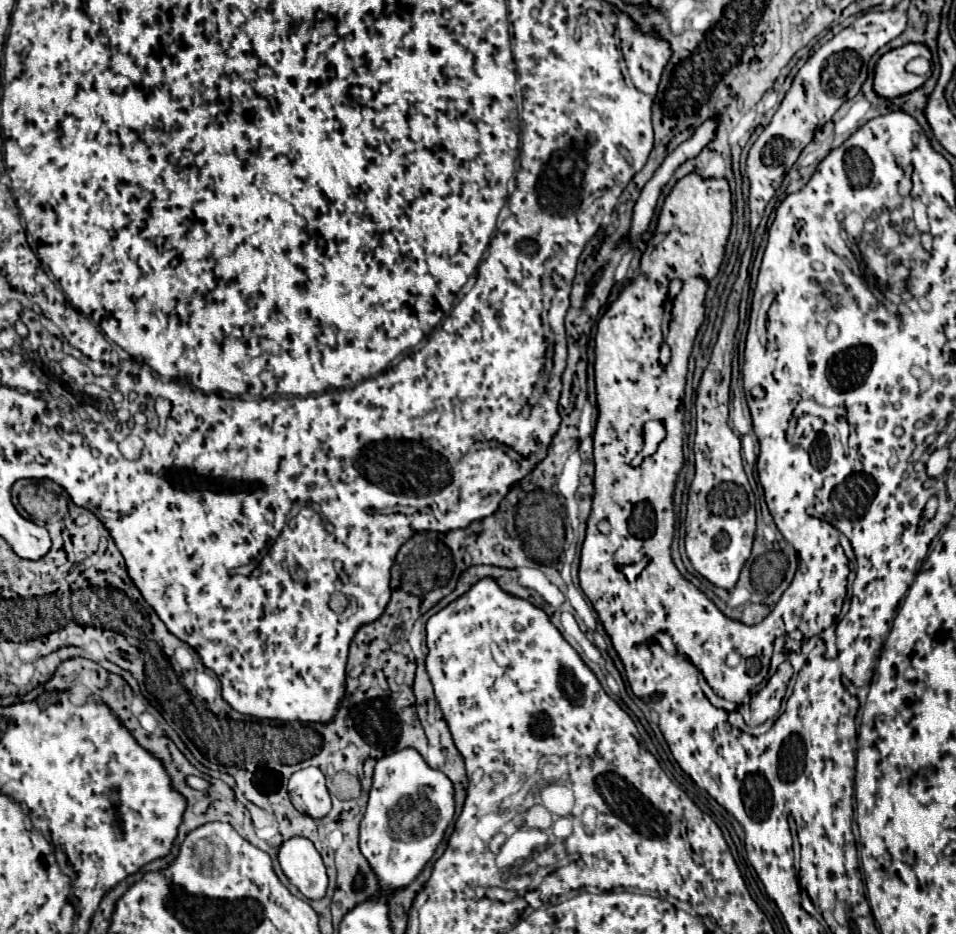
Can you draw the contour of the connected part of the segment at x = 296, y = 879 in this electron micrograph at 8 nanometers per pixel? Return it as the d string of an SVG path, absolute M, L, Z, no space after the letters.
M293 836L279 846L279 864L293 886L309 898L317 900L325 896L327 872L321 854L307 838Z

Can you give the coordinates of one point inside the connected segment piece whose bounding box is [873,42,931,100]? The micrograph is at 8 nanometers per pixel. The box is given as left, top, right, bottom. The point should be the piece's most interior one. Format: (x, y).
(891, 79)

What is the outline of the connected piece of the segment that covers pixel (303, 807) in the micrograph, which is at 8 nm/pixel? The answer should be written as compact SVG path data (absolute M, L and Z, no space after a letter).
M303 768L289 778L289 798L293 806L311 818L323 818L331 810L325 776L319 768Z

